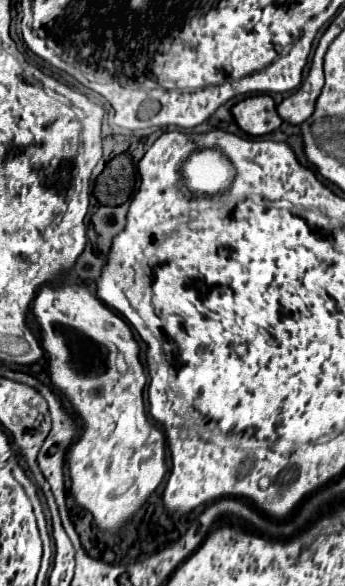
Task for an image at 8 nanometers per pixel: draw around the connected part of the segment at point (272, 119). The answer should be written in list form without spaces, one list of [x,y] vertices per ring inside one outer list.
[[[249,96],[231,108],[235,122],[249,136],[265,136],[281,126],[277,106],[271,96]]]

